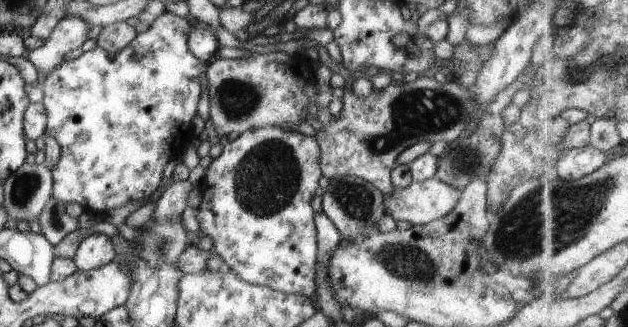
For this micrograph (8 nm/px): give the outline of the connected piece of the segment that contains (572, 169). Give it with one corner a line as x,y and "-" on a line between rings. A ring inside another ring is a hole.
591,145
583,149
571,149
558,162
558,177
563,181
578,181
602,169
612,155
603,153

